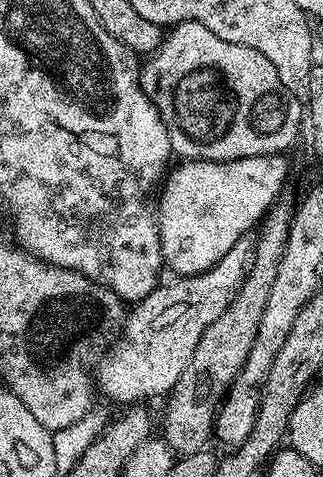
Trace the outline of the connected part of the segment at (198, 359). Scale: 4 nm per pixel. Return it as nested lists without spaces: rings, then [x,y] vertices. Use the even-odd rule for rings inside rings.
[[[274,207],[262,218],[256,229],[254,255],[250,259],[246,278],[226,310],[206,328],[204,335],[200,335],[200,343],[196,343],[192,359],[188,359],[188,367],[184,367],[184,373],[168,395],[165,402],[166,418],[162,421],[161,432],[174,448],[175,454],[185,455],[195,449],[207,448],[206,440],[211,440],[218,406],[246,362],[248,351],[252,349],[252,343],[256,339],[256,331],[268,303],[268,291],[272,289],[280,259],[284,255],[284,247],[288,243],[291,216],[289,208],[286,210]]]

